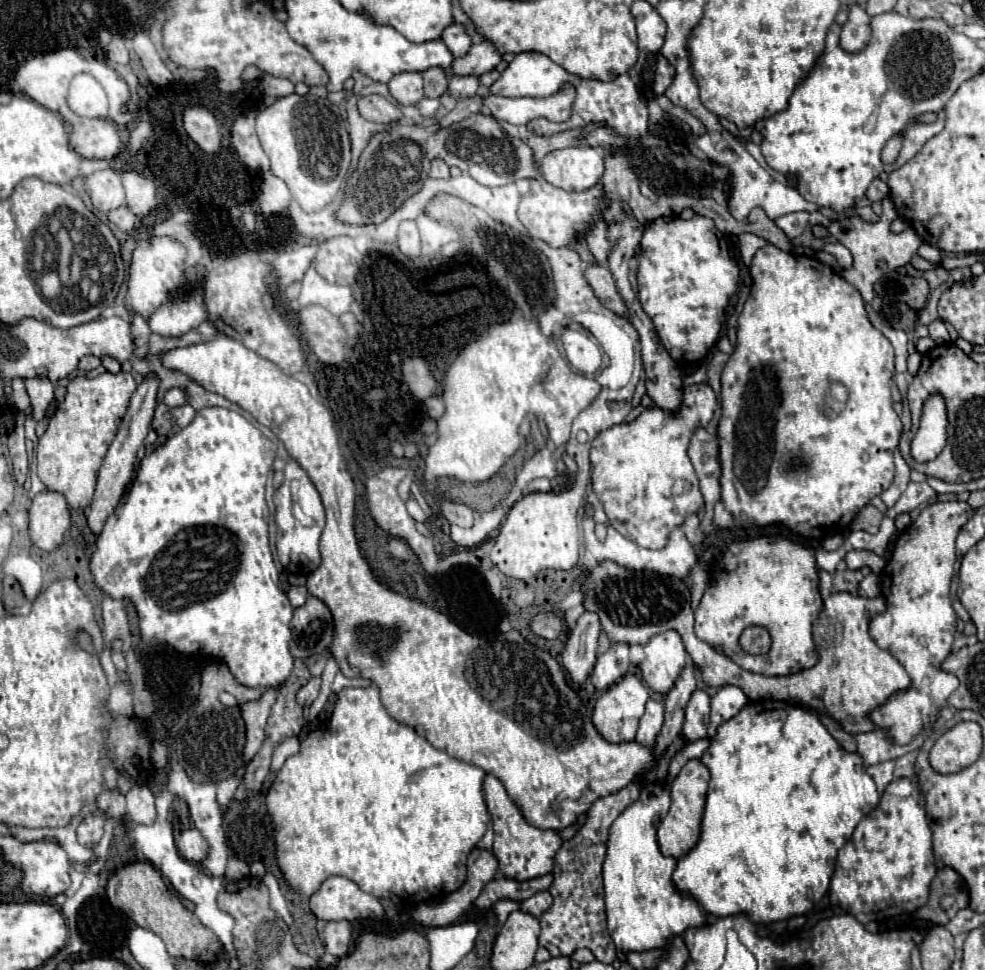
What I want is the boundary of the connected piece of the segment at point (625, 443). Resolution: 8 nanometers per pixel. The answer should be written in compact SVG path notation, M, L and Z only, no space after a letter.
M707 383L689 385L683 389L679 421L673 421L673 411L653 405L635 421L613 425L595 435L591 445L593 491L607 513L609 525L623 537L647 549L663 549L673 529L703 509L699 479L687 449L695 429L707 427L715 407L717 397Z

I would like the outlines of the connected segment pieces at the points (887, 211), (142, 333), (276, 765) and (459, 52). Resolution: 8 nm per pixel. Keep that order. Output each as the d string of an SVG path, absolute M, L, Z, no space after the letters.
M885 197L883 199L883 213L881 213L881 219L877 223L867 223L859 217L845 217L845 219L833 221L833 225L829 227L829 233L851 251L853 261L855 261L855 269L842 269L839 274L859 289L859 293L863 295L863 299L867 303L873 301L873 285L877 283L877 279L885 273L895 271L897 267L907 265L921 245L921 239L917 237L913 227L909 227L901 233L891 233L889 231L889 225L895 217L897 217L895 203L891 201L891 197Z
M133 315L131 317L131 337L133 337L133 353L137 359L145 359L149 351L149 335L151 335L151 329L147 321L141 319L139 315Z
M289 737L285 739L273 753L273 761L271 761L271 773L277 773L281 769L281 765L285 763L287 757L295 755L299 751L299 739L297 737Z
M455 23L445 27L439 39L447 45L447 49L451 51L453 57L463 57L471 47L471 39L465 33L465 29L461 25L455 25Z

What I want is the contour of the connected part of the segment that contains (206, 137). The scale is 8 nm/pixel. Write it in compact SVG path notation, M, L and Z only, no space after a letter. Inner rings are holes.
M187 105L183 109L183 131L199 145L203 153L221 151L221 131L217 117L203 105Z

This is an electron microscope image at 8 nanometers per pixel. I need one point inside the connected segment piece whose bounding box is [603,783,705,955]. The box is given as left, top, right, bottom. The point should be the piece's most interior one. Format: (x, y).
(644, 910)

